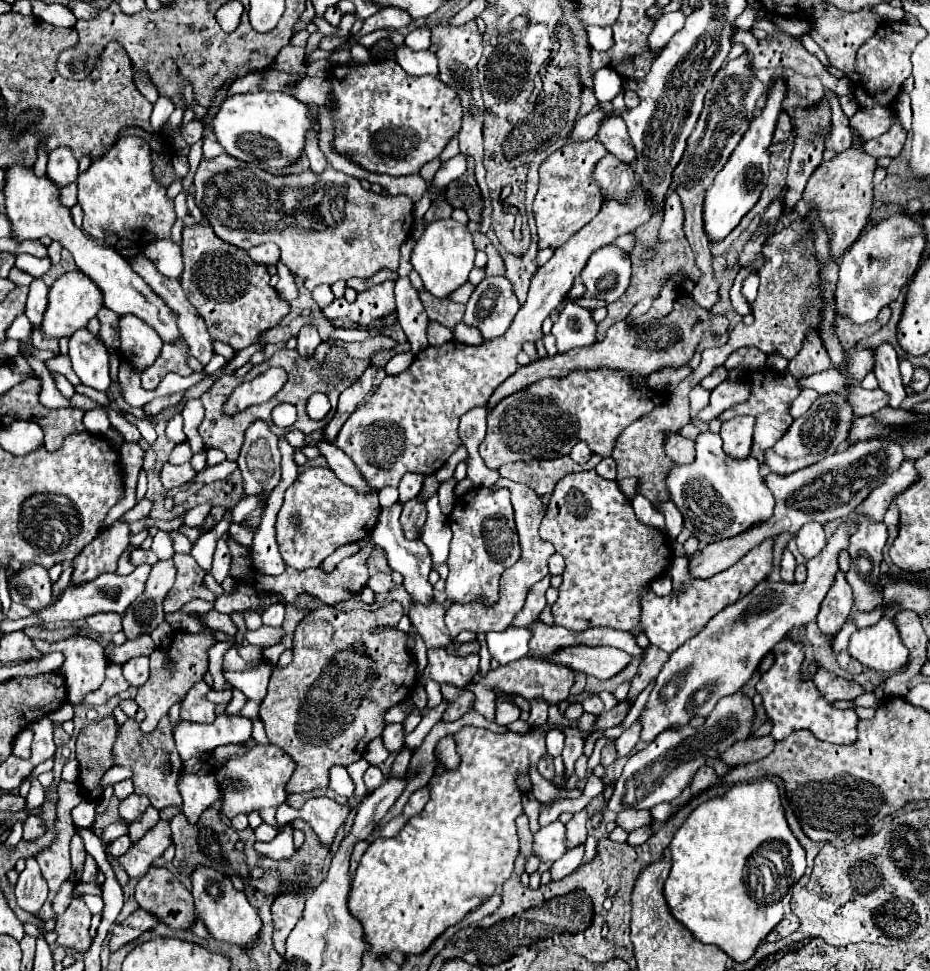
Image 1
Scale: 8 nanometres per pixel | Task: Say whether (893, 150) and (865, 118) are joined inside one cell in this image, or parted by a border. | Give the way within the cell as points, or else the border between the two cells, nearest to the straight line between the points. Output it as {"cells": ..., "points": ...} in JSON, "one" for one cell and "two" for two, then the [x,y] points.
{"cells":"two","points":[[865,142],[869,141],[870,139],[878,138],[880,137],[880,135],[883,135],[895,123],[895,120],[898,120]]}

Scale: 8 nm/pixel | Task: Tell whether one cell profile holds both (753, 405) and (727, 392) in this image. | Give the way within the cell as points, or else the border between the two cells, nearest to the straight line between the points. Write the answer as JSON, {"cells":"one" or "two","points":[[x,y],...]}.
{"cells":"two","points":[[718,417],[726,409],[730,409],[730,407],[743,403],[747,398],[750,398],[750,384],[745,384],[744,382]]}

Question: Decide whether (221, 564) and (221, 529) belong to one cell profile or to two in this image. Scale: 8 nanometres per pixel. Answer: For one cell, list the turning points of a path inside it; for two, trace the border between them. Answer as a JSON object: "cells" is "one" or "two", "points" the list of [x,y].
{"cells":"two","points":[[210,574],[213,556],[217,547],[217,542],[221,538],[225,538]]}

